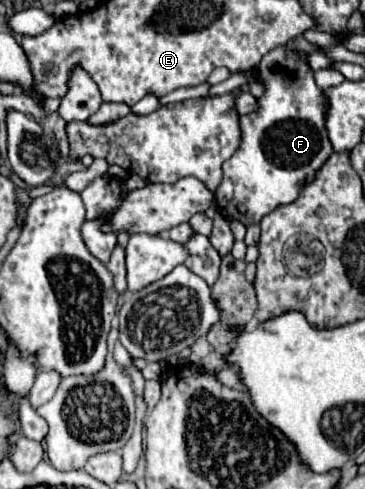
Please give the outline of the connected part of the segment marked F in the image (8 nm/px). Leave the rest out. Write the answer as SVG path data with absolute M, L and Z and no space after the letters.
M286 45L274 49L272 55L274 63L260 77L264 95L258 99L256 111L240 115L242 141L238 151L224 161L224 179L214 193L220 211L246 227L260 223L276 207L294 203L304 185L314 181L332 155L332 143L326 133L328 97L314 81L308 55L290 51Z

